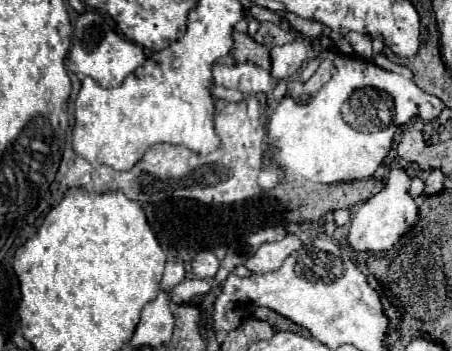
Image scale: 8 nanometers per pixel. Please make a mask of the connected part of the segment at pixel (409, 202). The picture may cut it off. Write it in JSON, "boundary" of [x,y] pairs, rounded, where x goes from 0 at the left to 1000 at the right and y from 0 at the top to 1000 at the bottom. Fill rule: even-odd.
{"boundary":[[[887,450],[869,456],[865,490],[852,513],[852,536],[838,553],[830,553],[821,570],[803,575],[781,610],[768,689],[785,718],[821,718],[821,724],[856,718],[923,632],[923,581],[900,553],[909,507],[900,501],[896,479],[883,462]]]}

